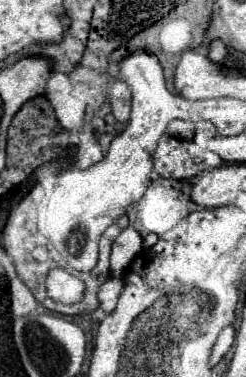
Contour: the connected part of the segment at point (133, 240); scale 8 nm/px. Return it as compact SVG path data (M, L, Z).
M133 227L123 229L121 235L113 243L113 251L111 251L111 273L115 277L123 277L127 273L129 263L139 255L141 249L143 249L141 235Z

